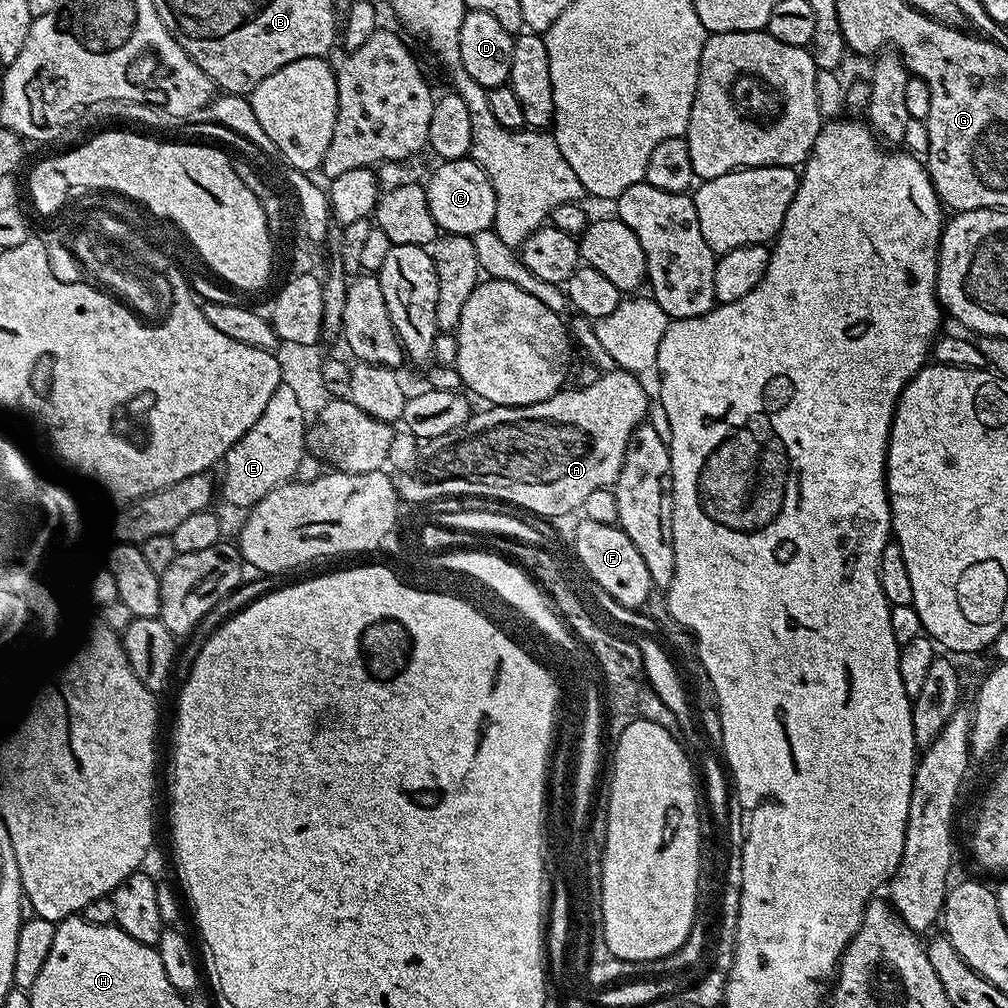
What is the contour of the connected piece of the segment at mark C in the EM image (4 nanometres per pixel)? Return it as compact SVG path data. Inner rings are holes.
M471 158L458 160L445 160L437 163L436 169L431 169L426 180L426 191L428 193L428 205L430 214L434 214L434 222L441 233L450 236L470 236L478 234L478 230L486 230L493 227L495 222L495 192L487 177L486 170Z

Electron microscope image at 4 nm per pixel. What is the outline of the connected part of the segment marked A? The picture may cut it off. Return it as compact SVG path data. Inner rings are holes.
M605 371L590 386L569 387L542 402L517 408L485 407L485 412L477 411L469 416L463 428L450 430L450 434L427 441L421 447L424 449L416 465L398 476L401 501L424 504L427 500L440 500L443 496L485 496L488 500L517 504L536 516L546 518L583 509L587 496L593 490L615 485L626 458L626 446L634 430L645 423L650 412L650 399L647 390L640 385L641 377L634 372L613 371Z

